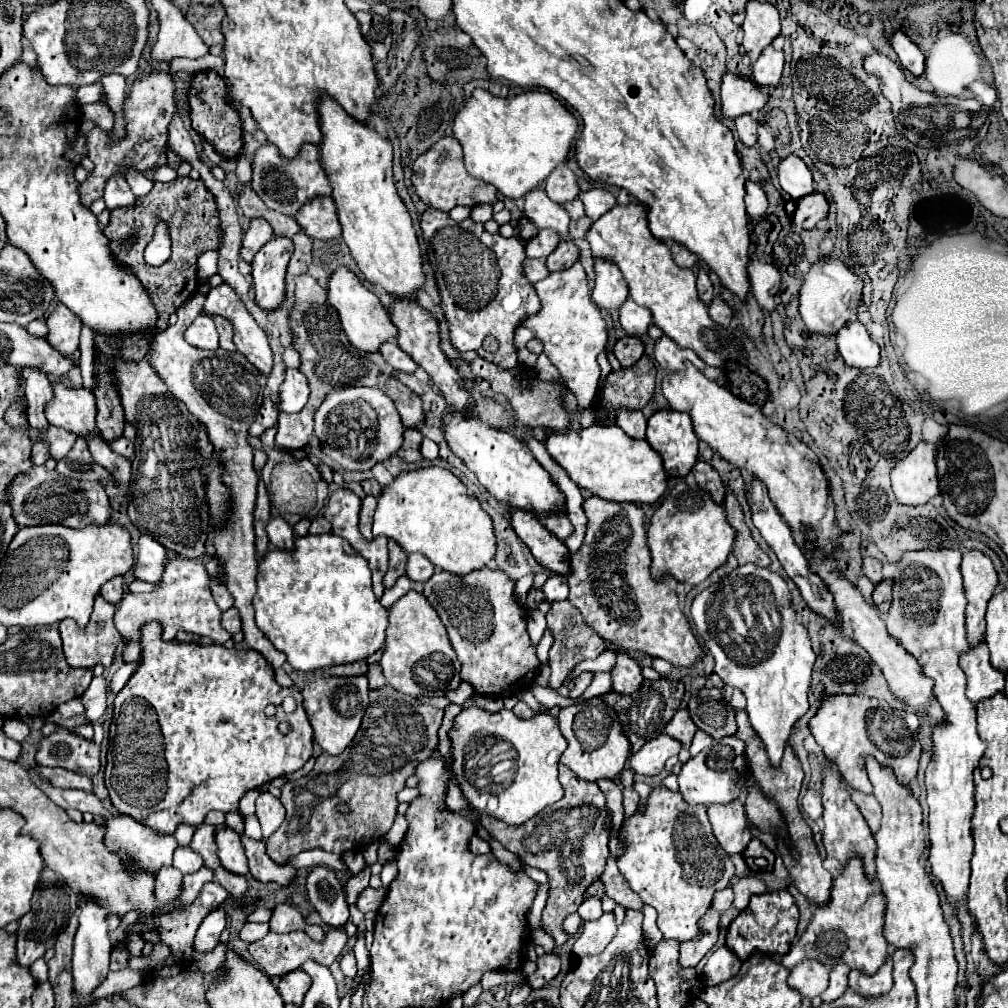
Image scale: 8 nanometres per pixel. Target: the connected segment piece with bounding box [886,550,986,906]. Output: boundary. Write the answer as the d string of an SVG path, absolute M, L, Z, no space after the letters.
M920 550L920 552L906 552L902 560L896 564L896 576L894 576L894 598L892 606L886 618L886 626L890 636L894 636L902 648L912 654L926 678L934 680L932 692L938 704L944 710L944 722L940 722L932 732L932 760L926 768L926 790L928 790L928 806L930 806L930 864L932 874L940 878L946 894L952 898L952 906L966 906L966 890L968 890L968 878L970 878L970 858L974 848L972 828L970 820L974 814L974 770L978 768L978 760L984 754L986 744L980 740L976 732L976 708L966 698L966 674L958 666L958 660L968 650L966 640L966 624L964 624L964 608L966 608L966 594L962 586L962 574L960 574L960 550Z

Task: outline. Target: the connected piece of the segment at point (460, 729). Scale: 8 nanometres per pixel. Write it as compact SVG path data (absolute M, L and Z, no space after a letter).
M464 708L448 732L452 740L452 770L458 788L472 808L480 814L490 814L506 824L518 826L536 816L544 806L558 802L564 796L564 790L558 782L558 760L566 750L568 742L558 728L558 720L550 714L538 714L530 720L520 720L512 710L502 712L482 712L482 708Z

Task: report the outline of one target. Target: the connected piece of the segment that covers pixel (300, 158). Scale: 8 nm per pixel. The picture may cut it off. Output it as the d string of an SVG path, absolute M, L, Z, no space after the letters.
M272 144L260 146L252 156L252 188L254 192L276 212L282 212L286 216L294 216L298 208L314 198L314 196L330 196L332 188L328 182L328 176L322 170L322 164L318 160L318 148L314 144L304 144L300 148L300 154L294 158L286 158L274 148Z

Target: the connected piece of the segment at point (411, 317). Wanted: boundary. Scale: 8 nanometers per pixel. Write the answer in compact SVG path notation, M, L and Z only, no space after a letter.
M392 300L392 304L388 306L390 318L398 328L398 346L402 350L406 350L416 364L420 364L428 376L432 378L432 382L436 384L436 388L440 388L440 394L446 398L448 406L452 406L458 412L470 412L472 408L468 408L468 398L470 394L464 390L464 382L460 378L460 374L456 372L456 368L448 362L448 358L442 354L440 350L440 336L438 336L438 322L434 320L434 316L424 310L416 300Z

